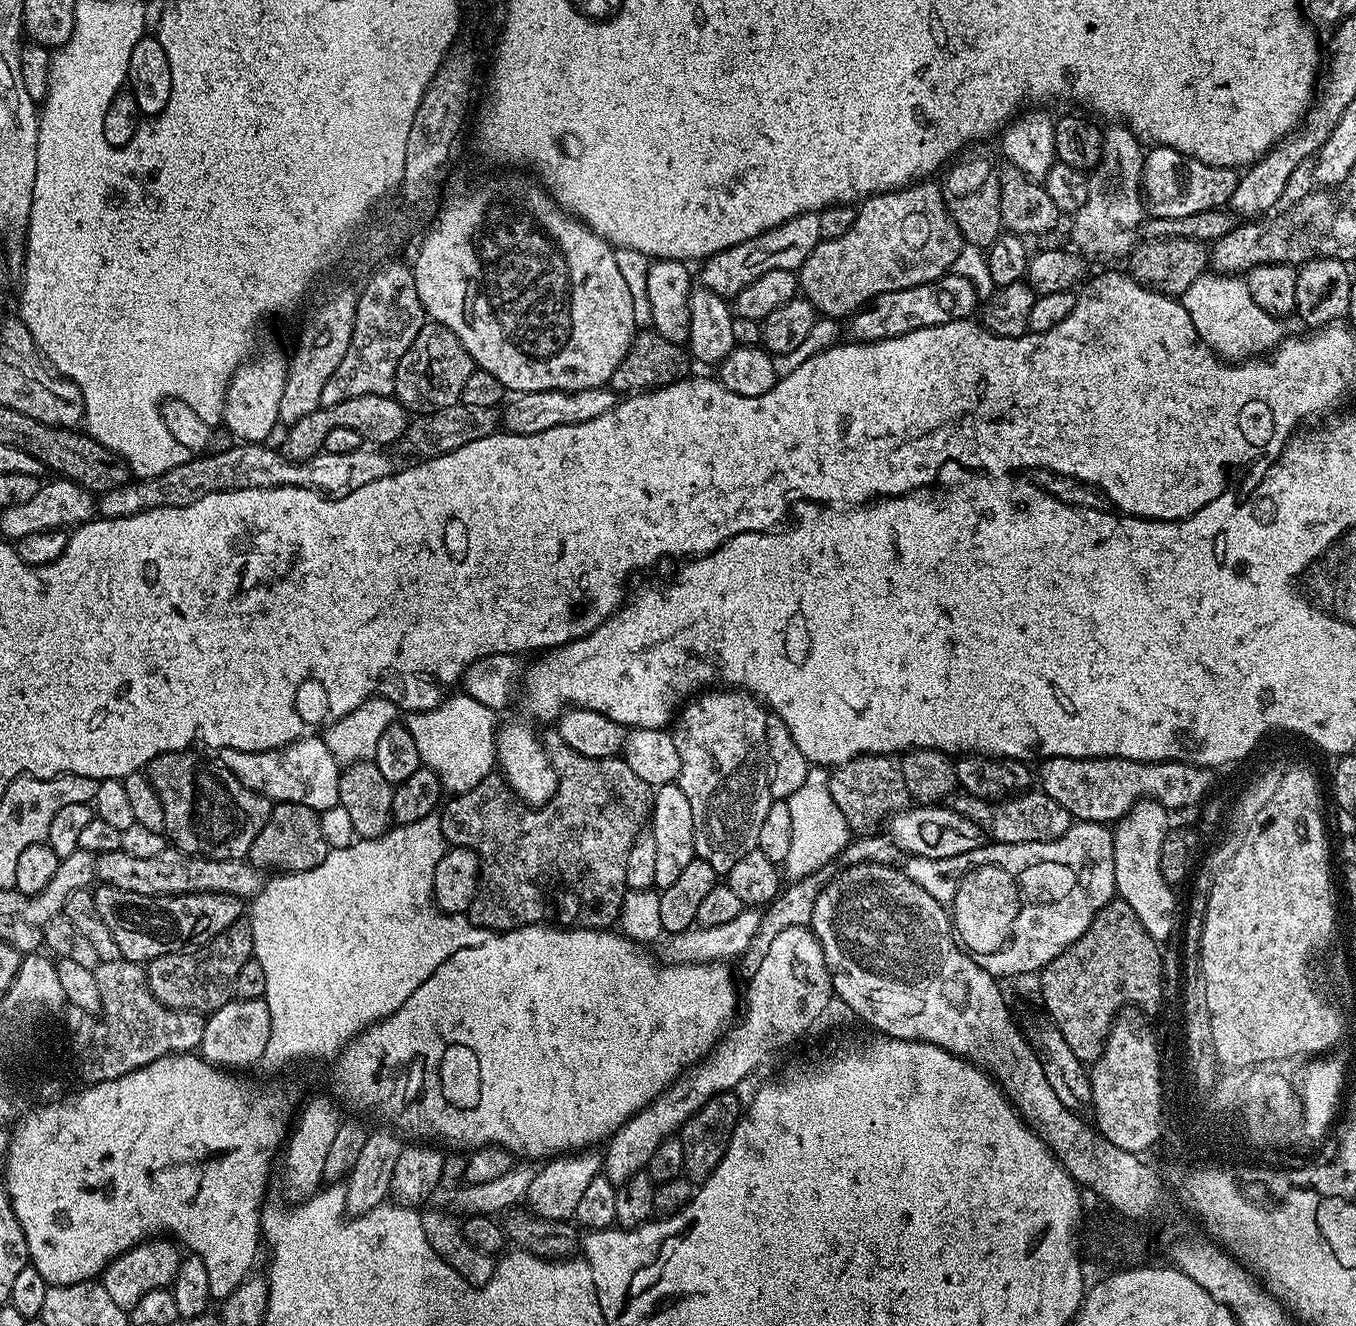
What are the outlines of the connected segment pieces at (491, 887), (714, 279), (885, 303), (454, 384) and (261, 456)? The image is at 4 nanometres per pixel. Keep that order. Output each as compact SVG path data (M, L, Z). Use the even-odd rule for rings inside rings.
M580 758L575 762L577 763L576 780L561 779L556 786L556 795L543 806L531 808L529 805L521 802L516 793L509 788L507 780L500 774L482 778L482 782L478 782L478 786L474 786L474 790L466 790L453 795L453 800L448 805L446 805L447 803L443 805L443 808L445 807L444 813L442 813L442 808L442 811L439 813L439 816L441 816L438 816L438 823L440 833L444 835L445 841L457 848L471 848L480 857L480 883L476 889L474 902L468 907L466 913L468 919L473 924L480 928L487 928L489 933L499 934L509 932L511 928L521 928L527 924L543 921L545 918L551 918L560 926L598 928L601 930L611 929L619 921L624 893L629 891L628 883L626 882L626 854L630 854L637 836L645 831L646 825L649 823L652 815L652 797L654 792L646 782L642 782L642 778L638 778L638 774L634 774L634 770L630 770L630 766L623 758L602 758L601 760Z
M815 215L795 216L777 228L763 232L761 236L750 238L738 246L730 246L718 254L708 257L703 261L700 272L699 283L708 288L714 294L725 298L735 298L742 290L762 274L770 270L790 270L796 272L804 263L806 258L814 250L814 246L820 244L819 222Z
M952 272L932 283L919 284L906 290L894 290L869 300L859 312L851 317L852 336L856 342L891 340L916 329L944 325L952 320L969 319L978 300L977 290L971 277Z
M428 322L414 339L414 342L411 342L410 350L406 350L406 354L402 354L402 358L398 362L394 395L409 410L415 410L415 408L420 408L416 410L435 410L454 406L460 403L462 386L466 386L466 378L470 378L473 370L472 358L462 346L460 339L446 326Z
M240 442L235 445L237 448L224 448L214 456L211 454L196 454L190 459L173 463L172 468L160 473L157 476L146 476L143 478L132 478L128 483L116 486L112 490L99 493L96 501L96 511L103 519L113 520L114 518L126 518L139 512L150 512L158 508L165 508L168 504L174 506L186 506L198 498L215 492L229 492L230 490L242 490L243 488L310 488L329 498L354 494L362 486L370 486L370 482L378 482L382 478L391 476L394 471L392 460L387 456L387 451L376 446L362 446L358 450L350 450L350 454L330 454L324 452L309 460L299 462L288 459L277 449L265 446L260 442Z

